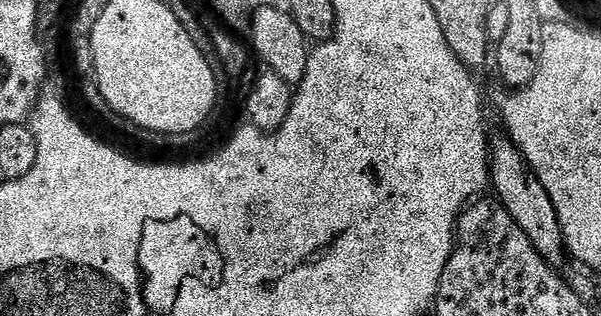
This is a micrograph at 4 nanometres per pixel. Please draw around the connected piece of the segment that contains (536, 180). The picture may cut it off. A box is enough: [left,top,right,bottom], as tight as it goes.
[488,137,568,268]

